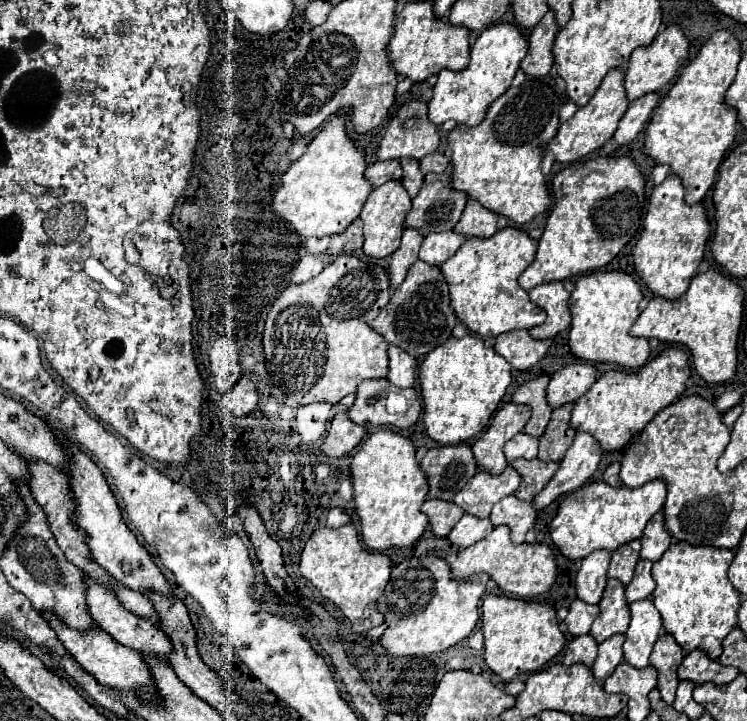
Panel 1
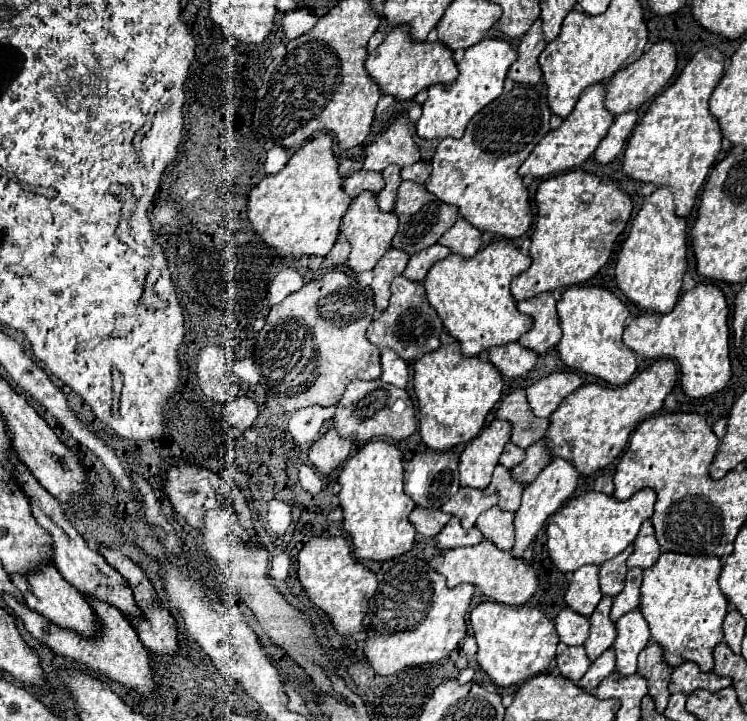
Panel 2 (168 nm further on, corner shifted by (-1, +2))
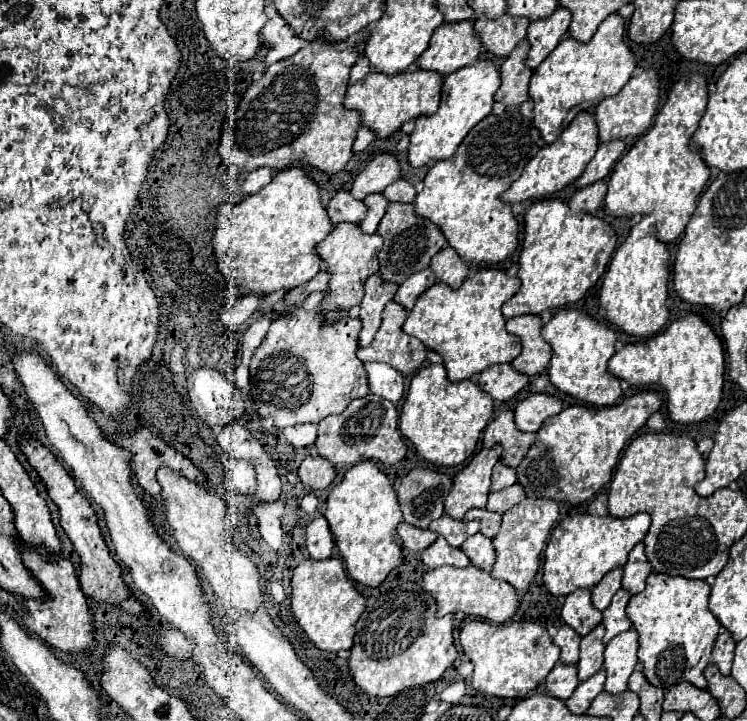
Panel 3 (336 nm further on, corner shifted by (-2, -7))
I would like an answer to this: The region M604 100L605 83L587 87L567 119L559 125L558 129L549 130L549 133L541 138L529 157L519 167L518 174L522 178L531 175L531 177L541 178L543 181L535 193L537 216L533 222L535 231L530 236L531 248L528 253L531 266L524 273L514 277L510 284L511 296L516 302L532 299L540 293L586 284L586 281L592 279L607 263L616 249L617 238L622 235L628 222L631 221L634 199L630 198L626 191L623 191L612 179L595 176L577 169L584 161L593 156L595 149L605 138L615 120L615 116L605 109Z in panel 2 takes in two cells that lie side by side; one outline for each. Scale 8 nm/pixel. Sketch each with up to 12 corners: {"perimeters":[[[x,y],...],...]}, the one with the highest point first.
{"perimeters":[[[605,83],[573,111],[519,167],[544,180],[591,158],[615,120]],[[579,169],[535,193],[516,302],[586,284],[634,199]]]}

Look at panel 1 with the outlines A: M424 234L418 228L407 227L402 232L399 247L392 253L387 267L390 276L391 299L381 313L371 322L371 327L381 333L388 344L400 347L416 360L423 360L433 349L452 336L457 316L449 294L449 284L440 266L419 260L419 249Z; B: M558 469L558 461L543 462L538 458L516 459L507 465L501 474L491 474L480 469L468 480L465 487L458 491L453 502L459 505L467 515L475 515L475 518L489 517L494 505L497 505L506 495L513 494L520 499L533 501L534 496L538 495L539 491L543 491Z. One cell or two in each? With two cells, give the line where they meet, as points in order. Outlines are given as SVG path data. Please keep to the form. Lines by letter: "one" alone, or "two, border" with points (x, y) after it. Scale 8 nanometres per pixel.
A: two, border (419, 260), (406, 272), (401, 282), (392, 291)
B: two, border (511, 463), (521, 476), (521, 481), (513, 494)

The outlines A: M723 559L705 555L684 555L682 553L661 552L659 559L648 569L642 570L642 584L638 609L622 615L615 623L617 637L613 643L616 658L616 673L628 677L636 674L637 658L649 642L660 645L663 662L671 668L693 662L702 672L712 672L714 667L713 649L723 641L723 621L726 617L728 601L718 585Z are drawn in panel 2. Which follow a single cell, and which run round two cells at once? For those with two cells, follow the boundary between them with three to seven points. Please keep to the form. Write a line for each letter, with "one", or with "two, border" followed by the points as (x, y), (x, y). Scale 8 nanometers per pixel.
A: two, border (638, 608), (648, 627), (650, 641)

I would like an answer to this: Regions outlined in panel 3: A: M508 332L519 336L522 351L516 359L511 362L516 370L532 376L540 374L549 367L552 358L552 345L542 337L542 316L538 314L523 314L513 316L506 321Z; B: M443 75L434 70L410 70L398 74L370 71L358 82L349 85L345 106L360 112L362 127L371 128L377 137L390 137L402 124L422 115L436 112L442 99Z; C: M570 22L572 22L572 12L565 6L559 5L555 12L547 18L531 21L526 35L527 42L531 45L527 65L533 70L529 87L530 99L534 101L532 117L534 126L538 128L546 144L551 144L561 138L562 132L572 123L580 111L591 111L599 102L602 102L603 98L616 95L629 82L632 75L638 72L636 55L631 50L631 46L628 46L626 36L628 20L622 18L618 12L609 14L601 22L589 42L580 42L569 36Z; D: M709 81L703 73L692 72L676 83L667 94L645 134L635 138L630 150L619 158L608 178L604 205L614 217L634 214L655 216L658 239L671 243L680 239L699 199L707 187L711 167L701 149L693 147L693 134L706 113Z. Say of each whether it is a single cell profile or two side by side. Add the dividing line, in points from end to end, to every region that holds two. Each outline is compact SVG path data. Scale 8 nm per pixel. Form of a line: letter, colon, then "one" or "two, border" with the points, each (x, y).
A: one
B: one
C: two, border (567, 33), (549, 52), (534, 70)
D: one

